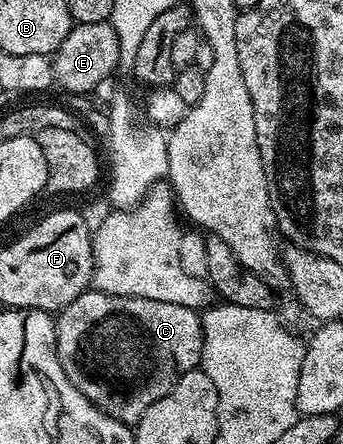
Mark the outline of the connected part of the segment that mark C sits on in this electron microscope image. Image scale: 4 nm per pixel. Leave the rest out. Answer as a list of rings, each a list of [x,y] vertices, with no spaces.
[[[87,290],[80,293],[69,306],[57,313],[54,329],[56,330],[56,350],[60,366],[68,378],[68,382],[72,382],[72,386],[76,386],[76,390],[80,390],[80,394],[84,394],[84,398],[88,398],[88,402],[92,402],[100,411],[108,413],[112,418],[119,420],[121,424],[136,425],[154,402],[159,402],[160,398],[164,398],[172,390],[175,380],[180,379],[186,371],[197,369],[202,362],[202,317],[195,309],[188,306],[176,306],[172,302],[156,302],[152,298],[113,296],[107,292]]]

